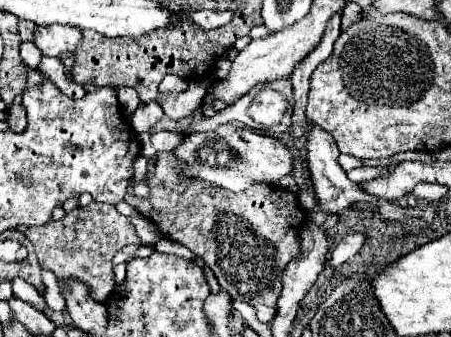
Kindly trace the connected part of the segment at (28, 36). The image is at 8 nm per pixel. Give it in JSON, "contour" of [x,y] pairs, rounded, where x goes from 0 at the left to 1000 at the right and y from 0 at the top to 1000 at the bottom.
{"contour":[[[47,59],[40,77],[42,104],[49,125],[69,122],[75,116],[75,92],[82,74],[69,62]]]}

